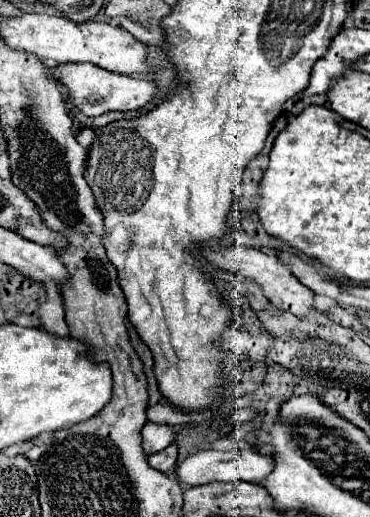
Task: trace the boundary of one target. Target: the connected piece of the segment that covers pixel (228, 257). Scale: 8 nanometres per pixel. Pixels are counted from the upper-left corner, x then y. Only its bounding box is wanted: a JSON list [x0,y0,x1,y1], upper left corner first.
[204,245,314,317]

